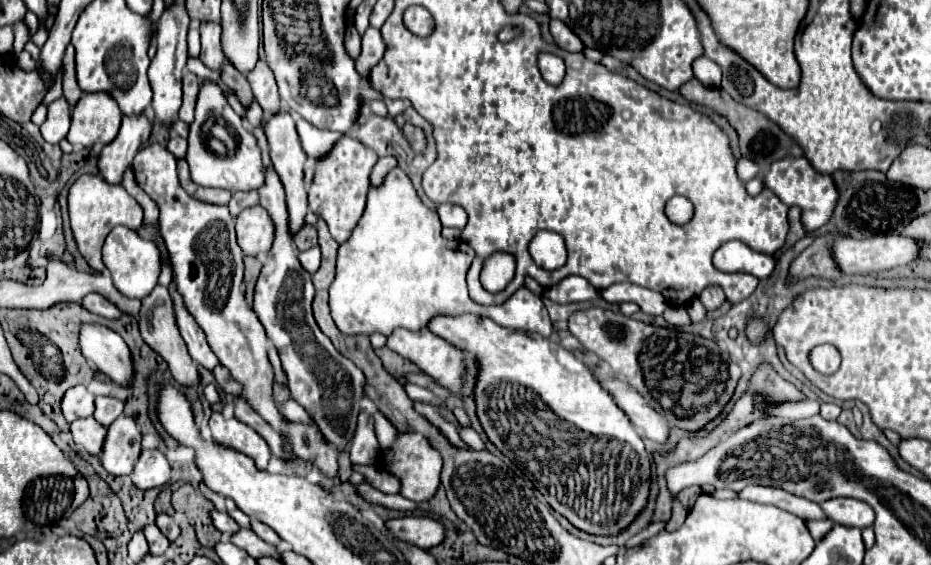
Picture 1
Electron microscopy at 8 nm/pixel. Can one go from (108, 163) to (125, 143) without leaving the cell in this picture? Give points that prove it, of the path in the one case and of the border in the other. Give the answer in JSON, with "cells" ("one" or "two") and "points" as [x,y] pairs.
{"cells":"one","points":[[123,159]]}

